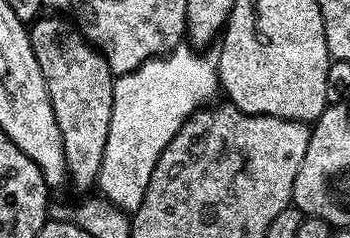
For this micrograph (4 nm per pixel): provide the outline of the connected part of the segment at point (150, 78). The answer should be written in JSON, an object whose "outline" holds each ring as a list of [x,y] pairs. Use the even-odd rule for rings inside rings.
{"outline":[[[181,43],[176,49],[161,57],[152,57],[141,67],[137,67],[132,73],[125,73],[114,78],[115,90],[113,91],[113,111],[109,123],[109,139],[105,139],[105,159],[101,163],[97,189],[104,198],[107,198],[117,208],[124,211],[134,211],[141,207],[141,199],[145,199],[145,191],[149,187],[149,179],[153,175],[153,167],[161,155],[161,151],[173,139],[173,135],[187,121],[187,118],[197,109],[202,109],[207,101],[214,95],[215,89],[220,88],[219,74],[213,71],[213,61],[206,58],[202,51],[190,44]],[[181,69],[186,69],[189,75],[189,83],[195,87],[196,93],[187,97],[185,95],[172,95],[169,87],[163,87],[157,81],[157,77],[163,75],[169,77],[177,75]]]}

